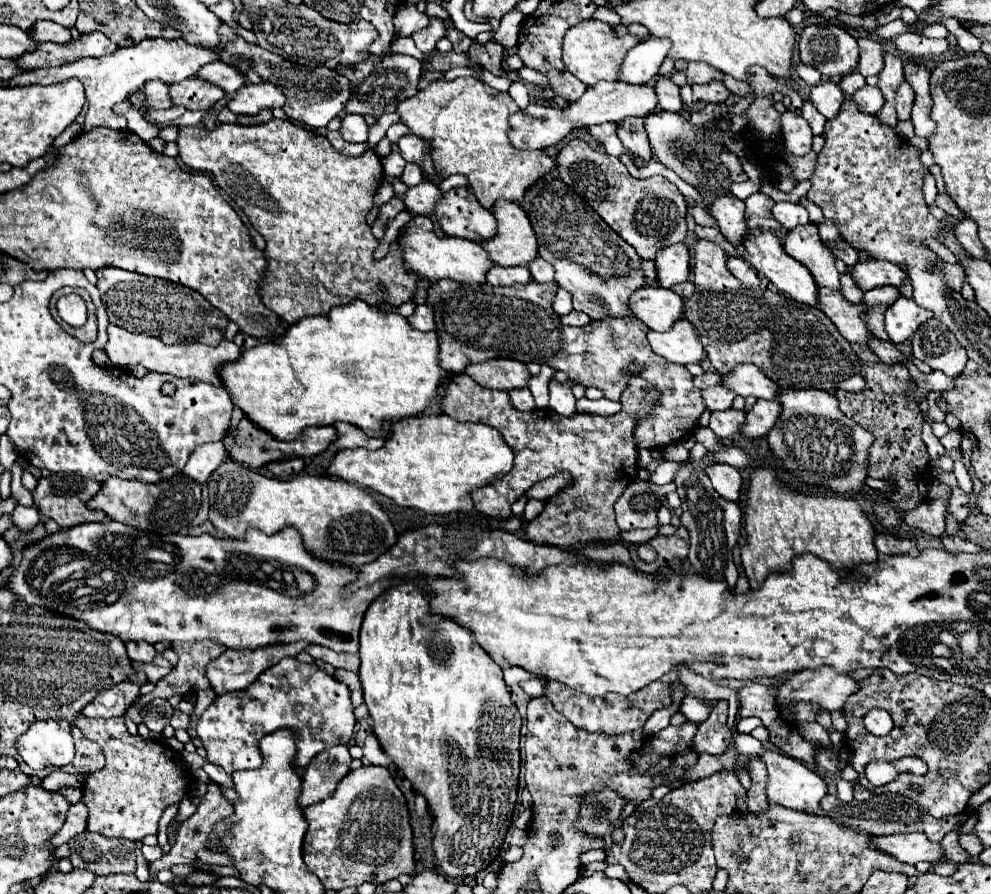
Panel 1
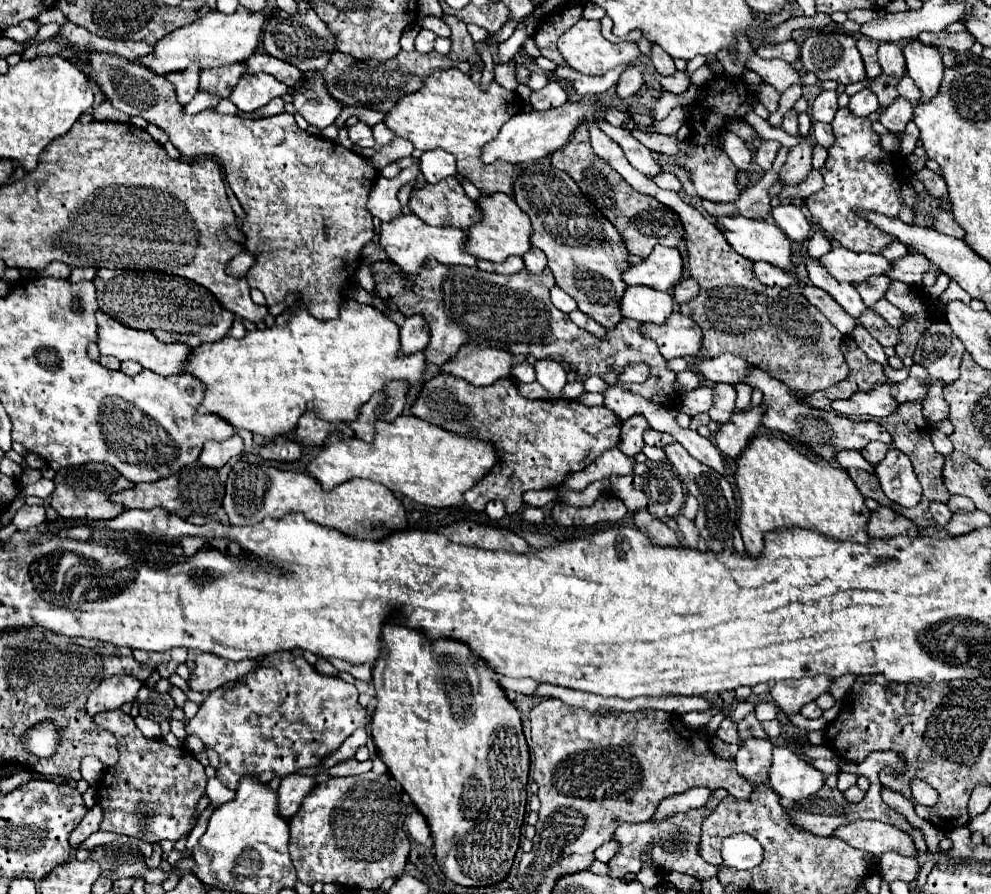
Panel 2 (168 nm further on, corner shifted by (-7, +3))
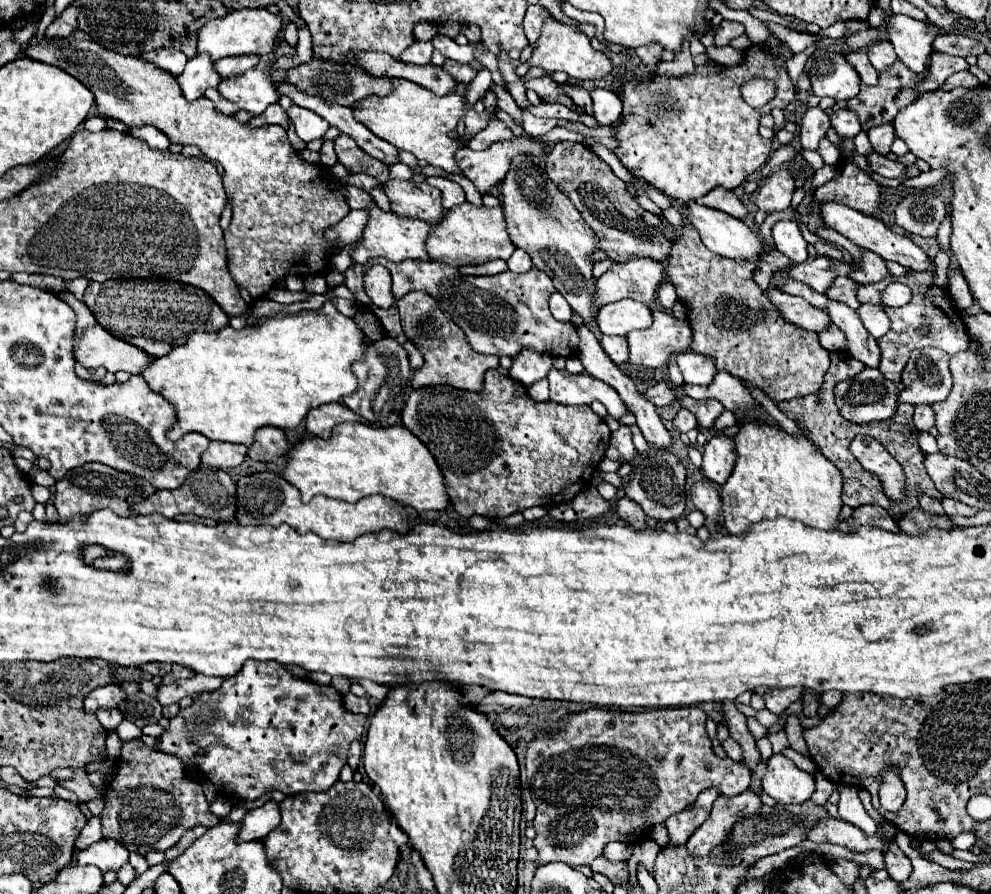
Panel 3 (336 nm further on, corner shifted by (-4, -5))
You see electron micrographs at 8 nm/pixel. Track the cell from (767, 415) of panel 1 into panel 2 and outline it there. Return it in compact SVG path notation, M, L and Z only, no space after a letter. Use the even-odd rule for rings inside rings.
M754 405L746 411L736 411L714 437L714 445L728 457L738 457L750 439L758 433L764 419L764 405Z

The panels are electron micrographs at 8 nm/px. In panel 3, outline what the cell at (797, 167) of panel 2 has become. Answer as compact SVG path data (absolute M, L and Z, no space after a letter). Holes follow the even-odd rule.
M781 167L771 177L767 177L765 185L757 191L755 205L759 211L765 211L767 215L785 211L791 205L793 191L795 191L795 181L789 175L789 171L785 167Z

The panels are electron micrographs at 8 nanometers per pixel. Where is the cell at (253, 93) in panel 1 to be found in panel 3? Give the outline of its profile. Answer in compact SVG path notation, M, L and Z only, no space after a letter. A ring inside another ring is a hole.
M249 69L241 75L227 77L217 85L217 89L225 99L237 103L239 109L255 115L261 115L271 103L279 101L271 75L263 69Z

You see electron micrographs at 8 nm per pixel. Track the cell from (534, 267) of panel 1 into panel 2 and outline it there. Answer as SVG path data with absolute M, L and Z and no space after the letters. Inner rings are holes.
M532 247L522 259L524 259L524 263L526 263L526 269L532 271L532 273L542 273L542 271L548 267L546 255L544 255L538 247Z

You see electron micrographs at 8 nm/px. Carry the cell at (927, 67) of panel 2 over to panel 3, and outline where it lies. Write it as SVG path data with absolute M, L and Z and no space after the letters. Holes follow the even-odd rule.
M891 13L885 21L887 39L893 43L897 57L911 69L911 71L925 71L927 57L933 51L933 41L939 33L947 33L949 29L941 29L923 21L915 21L907 15Z

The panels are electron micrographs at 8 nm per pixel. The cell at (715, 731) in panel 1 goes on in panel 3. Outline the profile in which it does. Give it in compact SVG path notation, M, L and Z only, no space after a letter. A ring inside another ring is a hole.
M729 737L729 739L723 743L723 749L725 749L725 753L727 753L733 761L741 761L741 757L743 757L743 749L737 745L735 739Z

